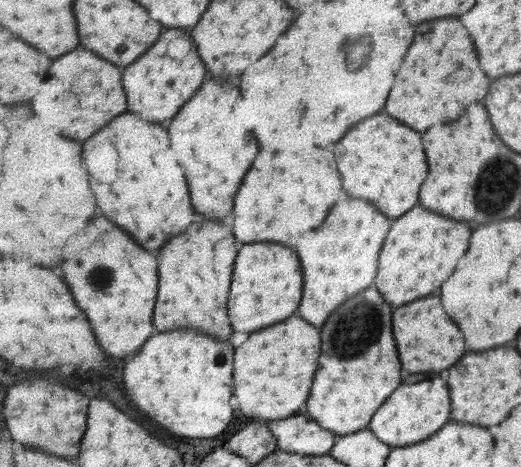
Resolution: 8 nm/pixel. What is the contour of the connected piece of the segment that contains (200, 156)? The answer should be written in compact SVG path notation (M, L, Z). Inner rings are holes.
M206 81L204 87L200 89L200 93L196 93L196 97L192 97L192 101L188 105L184 105L186 109L180 111L180 115L176 115L176 119L168 127L168 131L172 135L172 151L176 151L176 155L180 157L180 163L184 165L184 169L188 173L188 183L192 189L192 203L196 205L196 211L208 219L220 221L232 213L236 193L242 187L242 181L248 175L248 169L256 161L258 137L254 133L254 129L256 129L254 107L252 107L252 103L242 99L240 93L248 93L248 101L252 101L256 97L256 93L248 81L242 81L240 87L234 87L234 89L230 89L230 93L222 93L222 95L218 95L216 81Z

